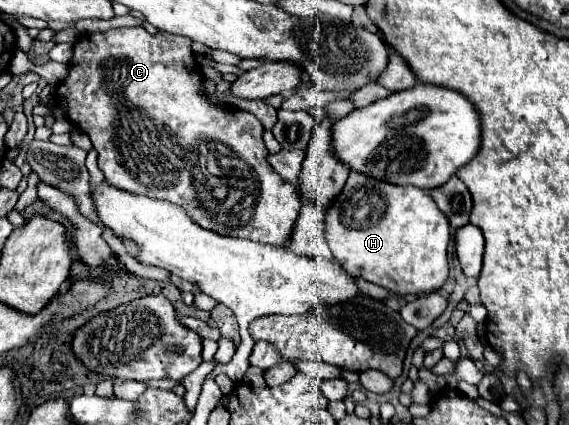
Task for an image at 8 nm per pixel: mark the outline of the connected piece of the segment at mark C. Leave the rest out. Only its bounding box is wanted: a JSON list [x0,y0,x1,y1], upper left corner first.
[57,27,301,247]

